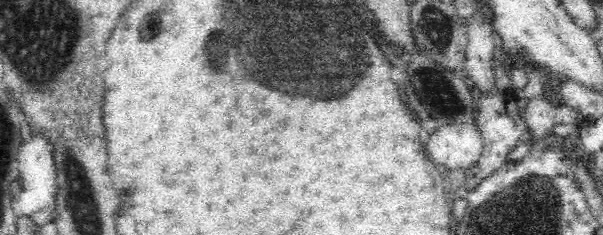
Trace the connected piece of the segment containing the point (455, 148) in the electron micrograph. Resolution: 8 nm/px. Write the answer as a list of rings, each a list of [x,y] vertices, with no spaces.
[[[474,124],[443,126],[430,136],[426,144],[428,158],[444,164],[448,172],[470,168],[483,151],[481,133]]]

